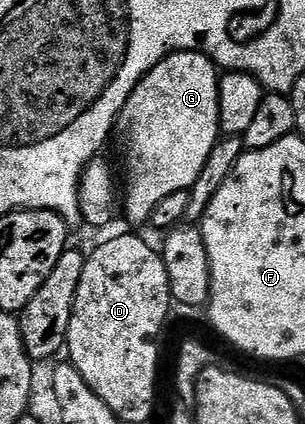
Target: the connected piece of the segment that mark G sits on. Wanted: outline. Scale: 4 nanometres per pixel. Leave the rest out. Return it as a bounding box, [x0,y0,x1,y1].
[118,51,221,223]

